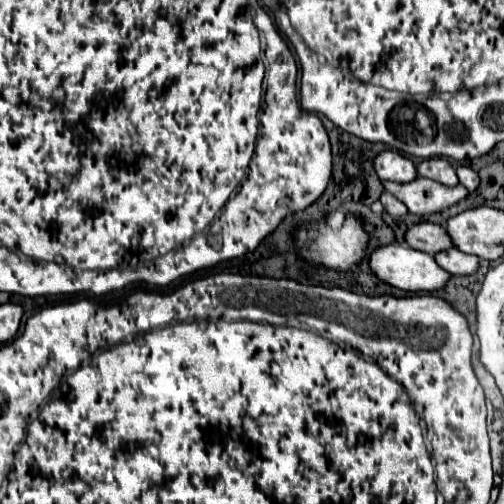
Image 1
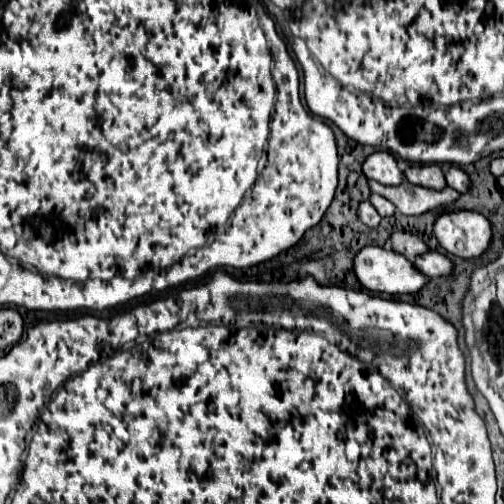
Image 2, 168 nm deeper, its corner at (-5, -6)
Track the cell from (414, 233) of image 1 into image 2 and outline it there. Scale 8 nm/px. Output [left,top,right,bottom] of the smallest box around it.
[391,232,431,260]

